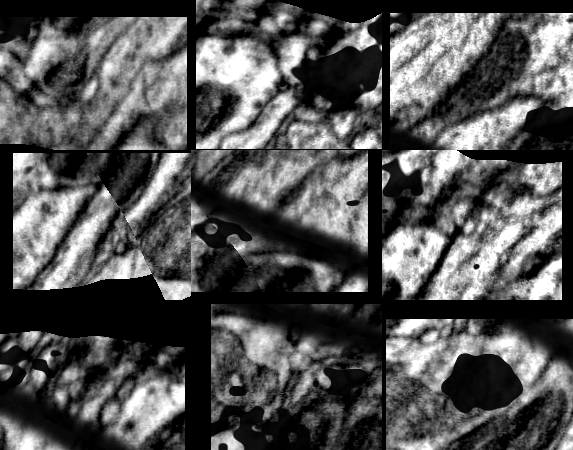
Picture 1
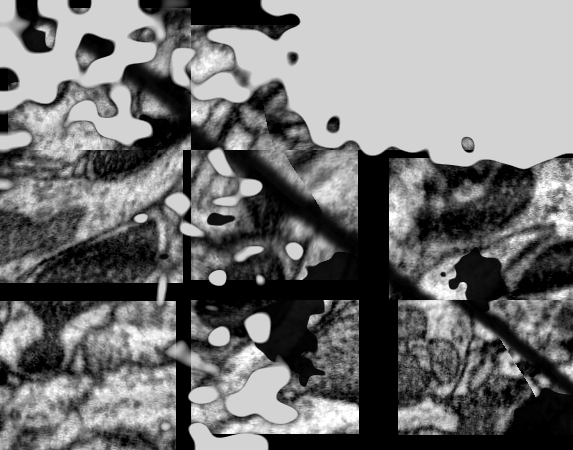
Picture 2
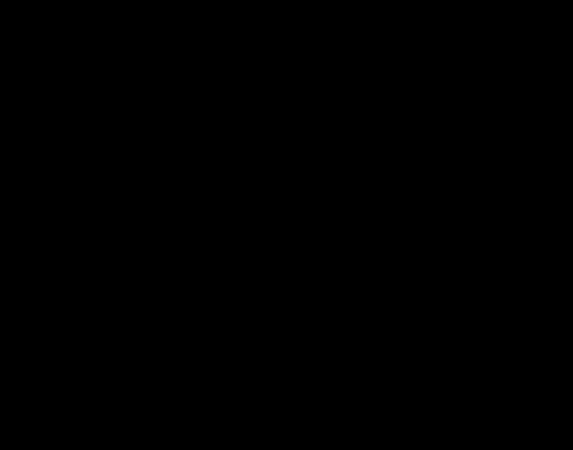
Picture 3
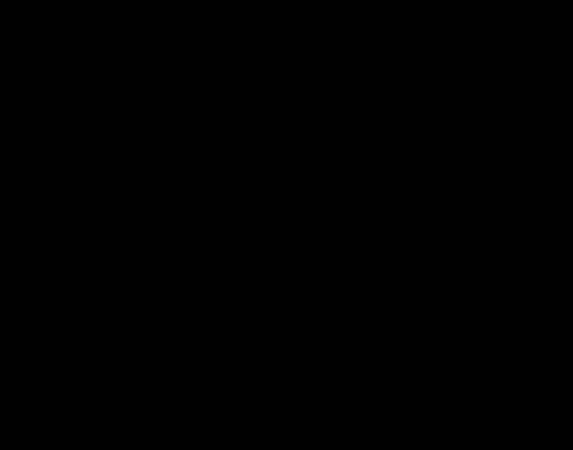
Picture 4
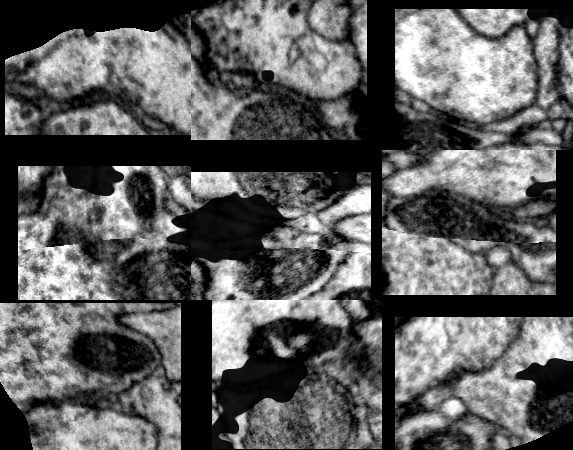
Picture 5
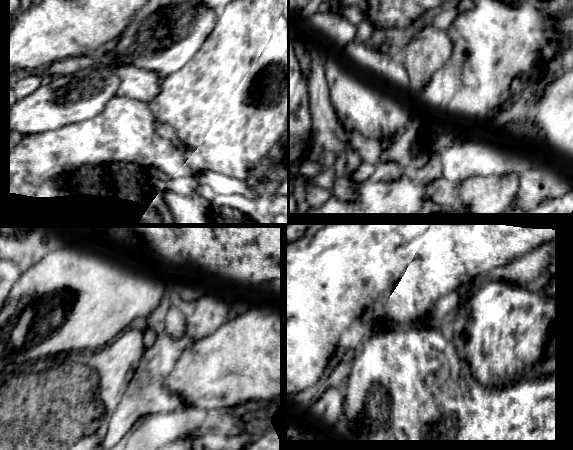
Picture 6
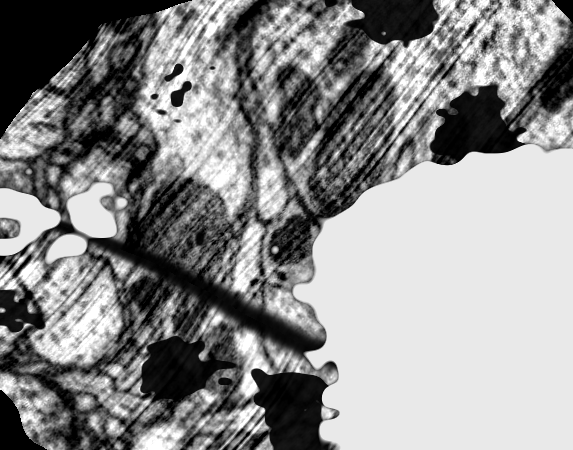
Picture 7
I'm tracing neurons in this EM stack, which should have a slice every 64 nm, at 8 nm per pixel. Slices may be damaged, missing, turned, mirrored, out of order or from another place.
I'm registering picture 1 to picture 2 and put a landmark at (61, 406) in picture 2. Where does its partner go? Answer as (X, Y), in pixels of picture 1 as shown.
(78, 128)

